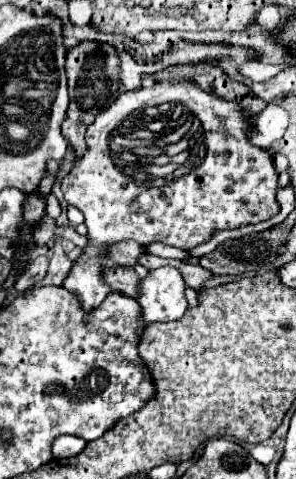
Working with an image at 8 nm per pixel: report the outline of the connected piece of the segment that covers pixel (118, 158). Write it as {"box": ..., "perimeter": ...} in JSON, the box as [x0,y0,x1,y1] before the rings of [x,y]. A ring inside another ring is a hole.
{"box":[61,82,279,312],"perimeter":[[[157,82],[153,88],[147,88],[147,90],[139,88],[139,90],[133,90],[133,92],[125,92],[105,112],[101,112],[101,116],[95,118],[95,122],[87,128],[87,134],[85,134],[87,152],[83,154],[79,164],[75,164],[75,168],[69,172],[69,176],[61,184],[61,190],[65,194],[67,204],[71,204],[71,206],[75,206],[83,212],[85,226],[89,228],[89,234],[87,234],[89,236],[89,246],[85,248],[85,256],[81,256],[73,264],[69,276],[63,280],[63,288],[67,288],[79,300],[79,304],[85,312],[93,312],[95,308],[99,308],[101,302],[105,300],[105,296],[111,292],[111,288],[107,288],[107,284],[103,284],[103,280],[101,280],[101,264],[103,264],[103,258],[105,258],[105,244],[113,244],[113,242],[121,242],[121,240],[135,240],[141,246],[163,242],[163,244],[169,244],[169,246],[191,250],[197,244],[205,242],[211,236],[211,232],[215,232],[215,230],[239,228],[243,224],[255,224],[255,222],[261,222],[261,220],[269,220],[271,216],[275,216],[279,212],[277,202],[275,202],[277,174],[275,174],[275,168],[273,168],[273,160],[269,158],[269,154],[265,150],[255,148],[245,140],[245,132],[247,132],[249,126],[251,124],[245,118],[245,114],[239,110],[237,102],[227,102],[227,100],[215,98],[213,94],[203,92],[197,84],[191,84],[191,82],[177,82],[177,84]],[[159,154],[169,156],[169,158],[163,158],[163,160],[167,160],[165,164],[155,162],[159,158]]]}

